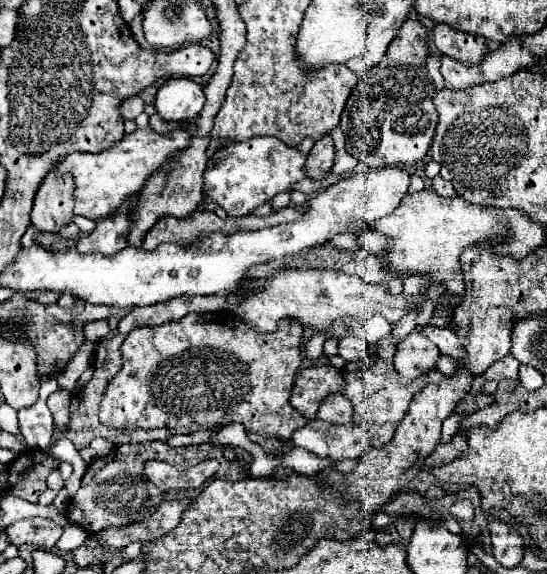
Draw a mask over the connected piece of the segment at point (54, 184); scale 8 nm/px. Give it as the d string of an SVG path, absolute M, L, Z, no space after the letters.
M59 167L51 169L47 177L43 177L43 185L39 185L31 211L31 225L37 231L57 233L65 223L73 217L73 201L71 193L75 181L71 173L59 173Z

